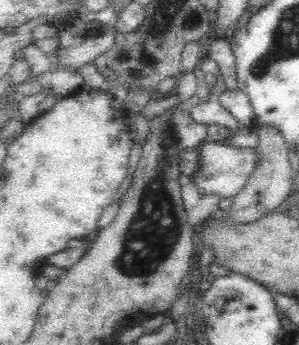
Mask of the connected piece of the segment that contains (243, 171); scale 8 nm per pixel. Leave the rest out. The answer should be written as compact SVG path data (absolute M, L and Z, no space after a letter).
M205 141L197 150L202 156L201 168L191 175L191 179L200 194L215 193L221 198L231 199L243 189L243 185L247 183L247 179L253 175L253 171L259 164L255 149L249 149L249 147L235 149L235 147L227 147L219 142Z

